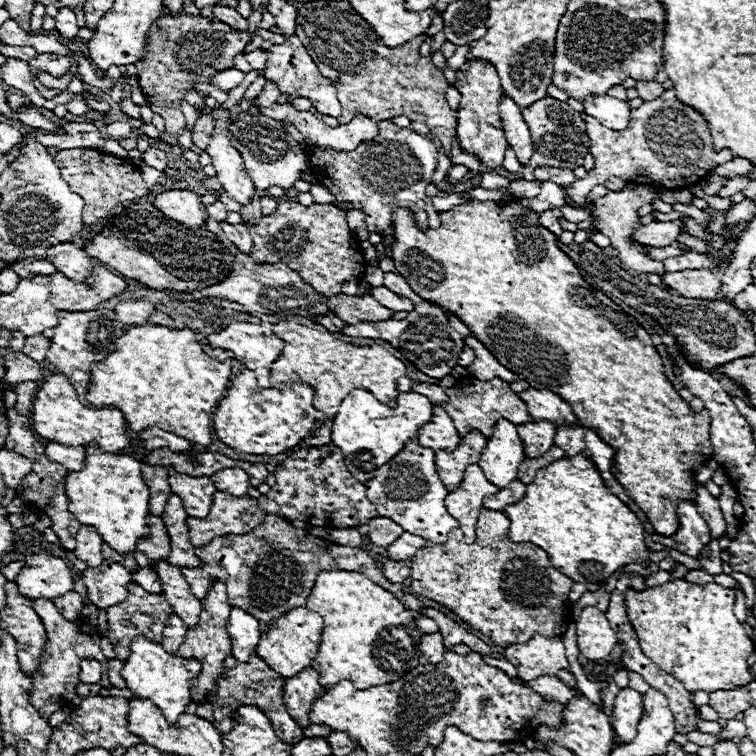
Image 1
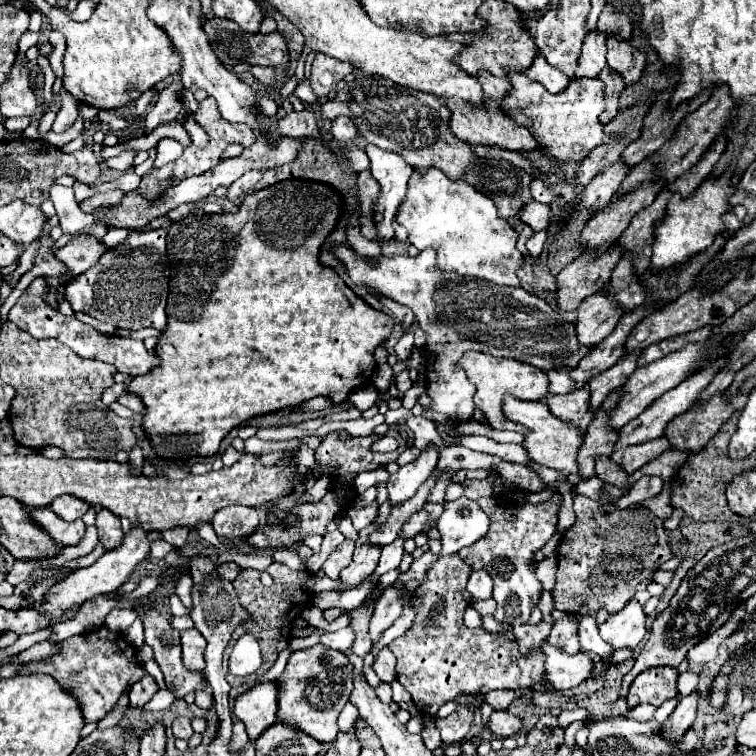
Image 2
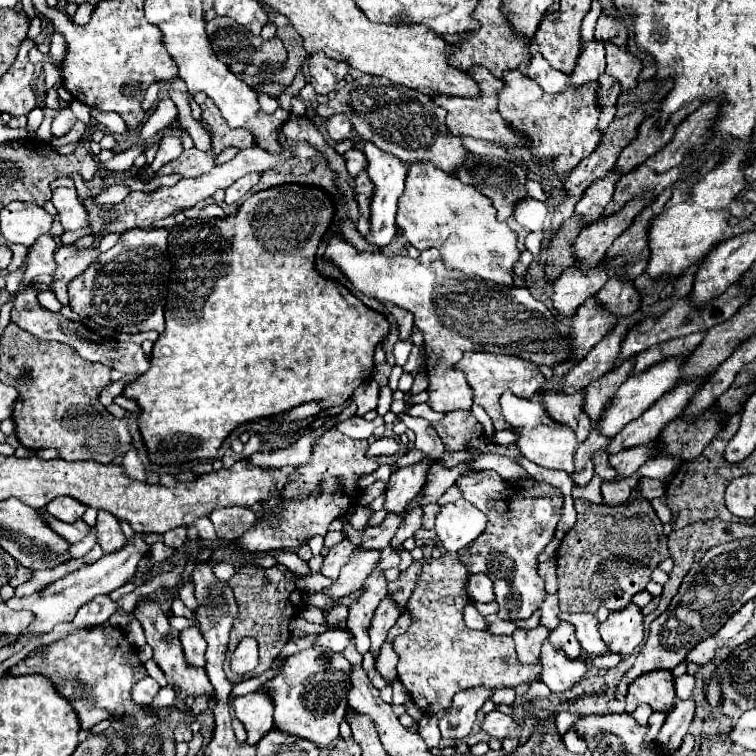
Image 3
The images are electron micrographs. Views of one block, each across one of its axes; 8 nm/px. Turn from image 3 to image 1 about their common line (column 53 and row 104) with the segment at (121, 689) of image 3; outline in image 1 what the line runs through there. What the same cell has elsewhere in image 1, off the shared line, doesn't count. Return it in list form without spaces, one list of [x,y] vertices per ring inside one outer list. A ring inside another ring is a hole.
[[[672,88],[664,90],[660,98],[634,108],[632,120],[624,132],[612,132],[592,116],[582,118],[586,122],[586,136],[590,138],[590,154],[596,160],[596,168],[568,188],[568,194],[578,204],[584,202],[592,186],[604,184],[610,176],[620,176],[622,180],[634,184],[662,184],[668,190],[676,190],[696,184],[712,168],[732,160],[728,150],[716,152],[712,148],[710,130],[704,118],[690,106],[680,104]]]

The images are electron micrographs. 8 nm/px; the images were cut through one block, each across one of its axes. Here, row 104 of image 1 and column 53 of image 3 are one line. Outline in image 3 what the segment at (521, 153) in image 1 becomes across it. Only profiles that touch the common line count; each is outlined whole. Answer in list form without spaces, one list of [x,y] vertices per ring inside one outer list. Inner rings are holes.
[[[62,496],[62,498],[54,498],[50,504],[46,504],[44,510],[48,510],[48,514],[54,518],[72,524],[82,518],[82,514],[86,512],[86,506],[78,504],[78,500],[70,500],[70,498]]]

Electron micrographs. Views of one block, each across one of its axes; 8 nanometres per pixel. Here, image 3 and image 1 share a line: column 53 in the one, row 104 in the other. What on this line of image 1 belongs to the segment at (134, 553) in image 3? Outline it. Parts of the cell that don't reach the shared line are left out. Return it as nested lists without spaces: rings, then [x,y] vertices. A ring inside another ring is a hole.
[[[588,96],[582,104],[584,114],[594,116],[606,128],[612,128],[616,132],[628,128],[632,108],[626,104],[626,100],[618,100],[612,96]]]

